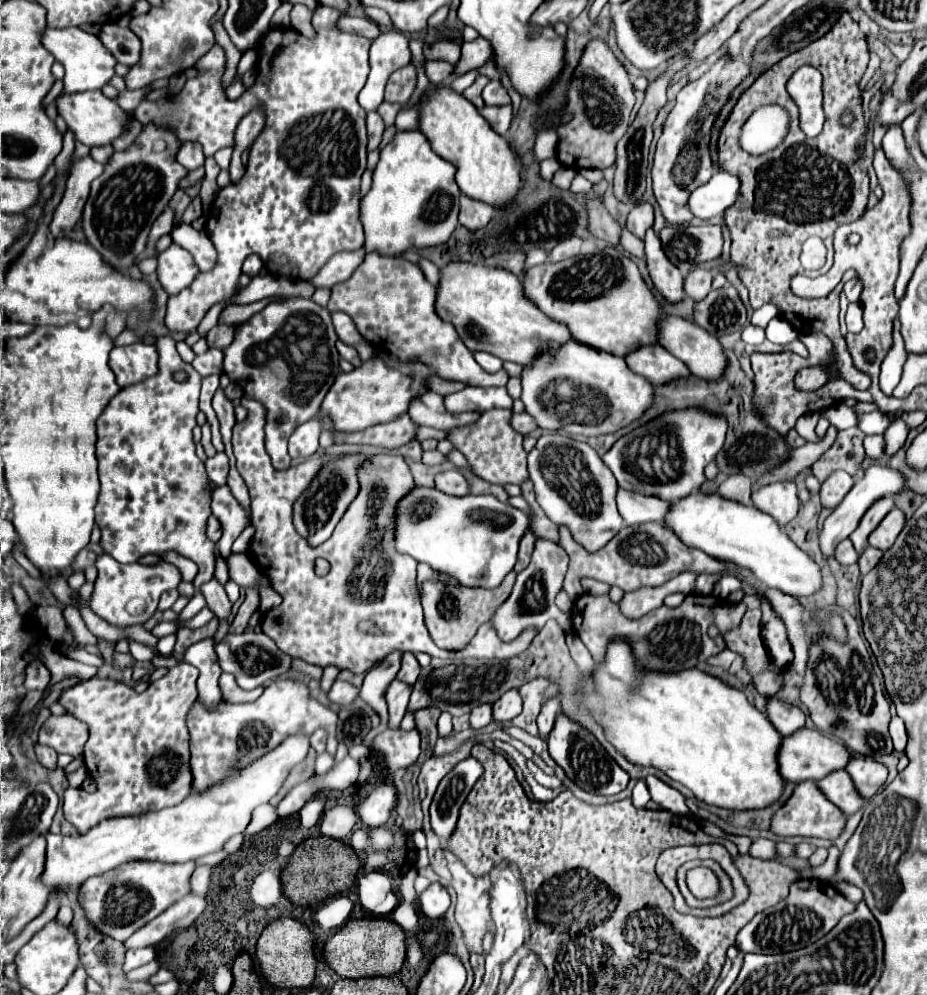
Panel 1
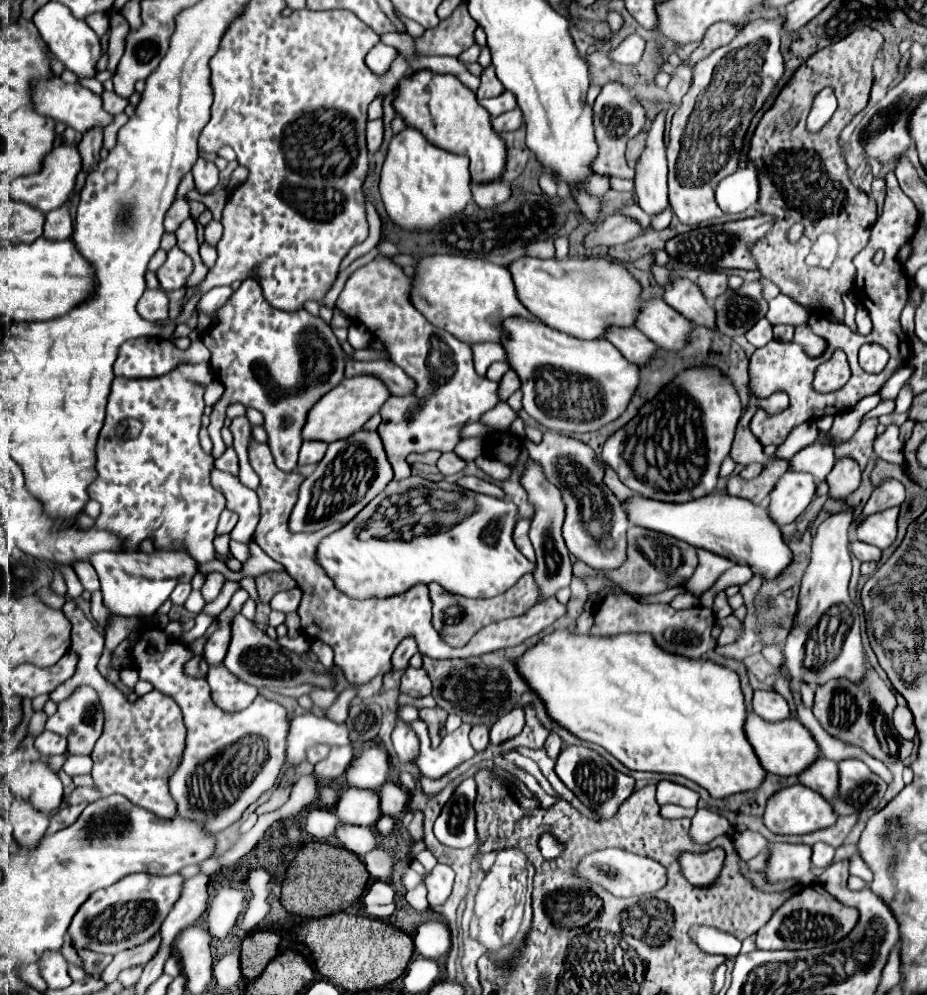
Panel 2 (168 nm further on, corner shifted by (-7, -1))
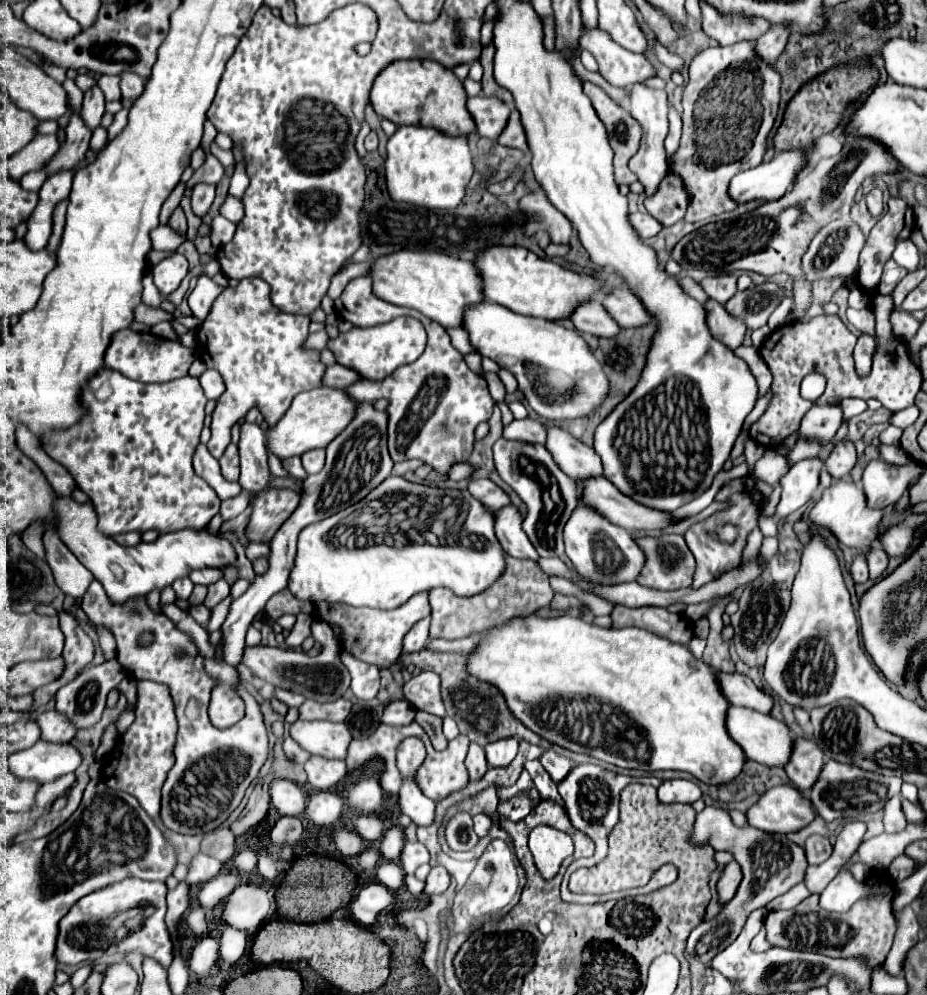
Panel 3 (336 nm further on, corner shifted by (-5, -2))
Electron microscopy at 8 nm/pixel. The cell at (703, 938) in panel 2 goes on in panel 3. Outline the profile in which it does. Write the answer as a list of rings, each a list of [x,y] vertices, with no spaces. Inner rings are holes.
[[[706,806],[698,816],[694,824],[694,844],[710,844],[714,850],[726,850],[734,856],[734,860],[742,868],[742,882],[730,902],[724,904],[724,908],[712,918],[714,926],[710,922],[698,924],[692,934],[688,936],[686,952],[700,960],[702,964],[710,962],[718,952],[728,948],[738,934],[742,932],[742,926],[746,922],[746,916],[758,908],[766,908],[776,896],[788,892],[792,886],[802,882],[804,870],[808,866],[804,850],[788,840],[784,834],[768,834],[762,830],[756,830],[752,826],[734,826],[728,812],[722,808]]]

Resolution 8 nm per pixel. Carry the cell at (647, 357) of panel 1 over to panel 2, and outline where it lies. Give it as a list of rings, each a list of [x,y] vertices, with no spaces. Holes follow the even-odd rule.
[[[610,327],[604,335],[604,339],[608,339],[630,363],[642,367],[644,363],[652,361],[652,355],[656,355],[656,345],[636,327],[628,327],[628,329],[618,329],[618,327]]]

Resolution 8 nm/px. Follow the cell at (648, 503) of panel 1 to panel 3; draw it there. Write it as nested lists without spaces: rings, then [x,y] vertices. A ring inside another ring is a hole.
[[[544,424],[544,428],[546,428],[546,444],[544,444],[546,450],[552,454],[558,468],[562,468],[562,472],[566,472],[572,480],[602,474],[600,456],[594,452],[592,446],[582,444],[570,432],[558,426]]]

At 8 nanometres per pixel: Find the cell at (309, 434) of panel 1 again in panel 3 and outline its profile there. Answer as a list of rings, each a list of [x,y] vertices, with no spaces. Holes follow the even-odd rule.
[[[310,450],[302,456],[302,464],[308,474],[318,474],[324,468],[324,460],[326,460],[324,450]]]

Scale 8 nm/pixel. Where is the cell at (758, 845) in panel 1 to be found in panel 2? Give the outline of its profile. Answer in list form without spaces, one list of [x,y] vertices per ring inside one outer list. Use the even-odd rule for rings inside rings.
[[[742,831],[742,833],[736,833],[732,837],[736,849],[738,849],[738,855],[742,861],[750,861],[752,857],[756,857],[758,853],[762,853],[766,847],[768,847],[768,841],[760,835],[760,833],[754,833],[754,831]]]

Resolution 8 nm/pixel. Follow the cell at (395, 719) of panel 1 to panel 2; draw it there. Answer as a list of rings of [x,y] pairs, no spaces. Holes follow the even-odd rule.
[[[396,719],[396,727],[392,731],[392,743],[402,763],[414,763],[418,753],[418,739],[406,721]]]

